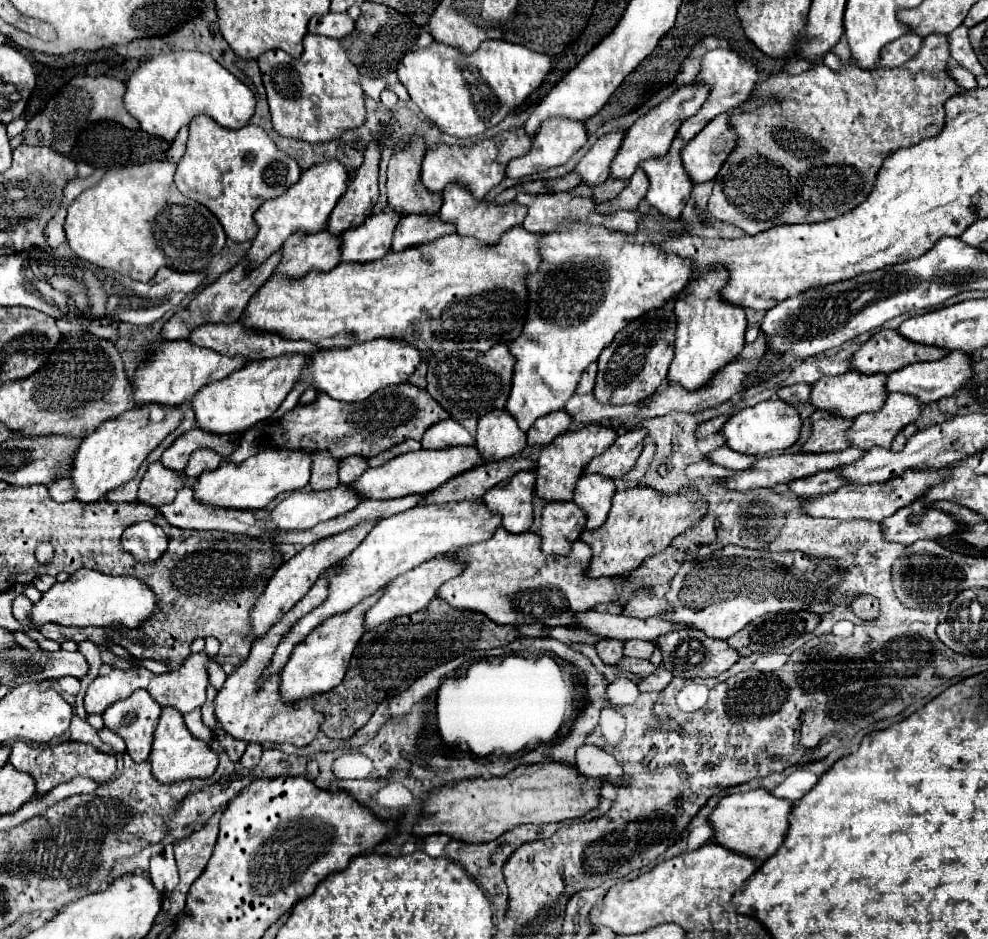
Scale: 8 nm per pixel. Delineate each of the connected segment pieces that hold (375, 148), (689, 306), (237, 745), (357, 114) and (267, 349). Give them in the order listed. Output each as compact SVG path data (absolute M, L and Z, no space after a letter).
M370 142L364 152L362 166L354 172L354 178L348 184L348 190L338 200L334 212L328 220L328 230L340 234L352 226L358 226L372 212L372 206L378 200L378 162L380 162L380 144Z
M724 268L694 276L686 290L686 298L676 300L676 344L674 344L674 360L670 364L668 382L678 382L686 390L696 390L704 386L716 370L738 358L744 346L742 330L746 330L746 314L744 308L722 298L722 288L728 282L728 272Z
M216 724L216 730L212 730L212 738L222 744L222 748L226 750L226 754L230 756L232 762L238 762L240 756L244 754L244 750L246 750L246 744L244 744L244 742L238 742L236 738L230 738L230 736L220 728L220 724Z
M306 34L304 36L304 52L298 58L292 58L290 54L282 52L282 50L268 50L258 58L258 64L260 64L262 80L266 86L266 94L268 94L272 124L278 134L314 144L314 142L334 140L338 134L342 134L350 128L356 128L364 122L364 116L366 116L364 90L356 80L358 70L352 66L352 62L348 60L348 56L342 50L338 40Z
M230 322L230 324L206 324L206 326L198 326L196 330L190 332L188 342L192 342L194 346L200 348L210 348L216 350L218 354L224 356L242 356L246 360L264 360L264 358L274 358L274 356L284 356L284 354L308 354L314 356L318 352L318 348L306 340L284 340L278 334L258 334L258 332L248 332L242 328L240 322Z

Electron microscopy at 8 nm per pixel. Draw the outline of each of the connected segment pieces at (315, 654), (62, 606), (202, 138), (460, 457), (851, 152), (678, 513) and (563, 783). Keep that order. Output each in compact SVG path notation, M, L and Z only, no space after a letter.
M382 590L374 592L370 598L364 598L358 606L350 608L348 612L326 618L318 626L318 630L314 630L310 636L306 636L306 640L300 642L292 650L292 656L286 664L286 668L282 670L280 694L282 694L284 702L296 702L296 700L308 698L316 692L332 690L334 686L338 686L338 682L342 682L348 662L352 658L354 646L358 644L360 636L364 634L364 614L366 614L366 610L370 610L374 606L374 602L378 602L378 596L382 596Z
M80 568L66 582L56 582L48 592L44 592L42 600L32 604L28 618L34 628L40 628L48 622L60 626L112 626L124 624L128 628L138 628L152 612L156 610L154 592L136 578L130 576L108 576L96 570Z
M198 114L192 118L188 128L190 136L186 152L176 170L178 190L212 210L222 222L228 238L234 242L252 240L258 232L254 212L262 206L262 202L284 194L298 182L298 162L278 150L268 134L256 124L246 124L240 130L228 130L216 124L210 116Z
M454 446L446 450L418 450L418 452L396 456L378 468L366 470L366 474L362 474L362 478L358 478L354 486L364 500L390 500L410 494L426 494L440 488L450 478L472 470L472 466L474 468L480 466L482 462L484 458L476 446Z
M930 34L924 38L920 52L900 68L876 68L870 72L858 66L846 66L846 70L834 72L818 64L798 76L786 72L764 76L754 88L754 98L762 102L760 108L740 118L730 118L740 138L736 150L714 178L714 190L708 202L710 214L754 236L780 224L824 222L854 210L870 196L878 170L888 154L942 132L946 116L944 102L966 92L948 76L948 62L946 36Z
M634 486L618 490L612 498L612 508L606 522L598 530L582 532L580 540L586 542L594 556L588 568L590 578L624 576L638 568L646 558L666 550L670 542L696 526L708 512L708 502L696 490L682 490L680 494L662 494L650 486Z
M554 760L518 766L502 778L462 780L456 788L444 786L440 792L428 796L422 816L414 826L414 834L420 838L430 834L448 834L464 842L490 842L522 824L548 824L582 818L600 804L600 788L614 782L618 780L588 778L574 766Z

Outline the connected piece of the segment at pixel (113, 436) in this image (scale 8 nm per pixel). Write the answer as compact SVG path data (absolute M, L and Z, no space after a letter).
M142 404L128 410L116 418L106 420L98 430L86 436L76 452L76 466L72 470L72 480L76 484L76 500L96 502L106 498L106 494L128 480L132 480L146 460L146 456L182 422L182 412L172 408L166 412L162 404Z

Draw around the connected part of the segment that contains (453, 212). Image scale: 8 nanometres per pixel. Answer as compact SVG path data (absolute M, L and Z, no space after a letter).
M462 184L446 186L442 196L444 196L444 202L442 202L442 208L440 208L440 218L444 222L456 224L460 236L472 236L472 238L476 238L480 242L486 242L486 244L498 242L498 238L506 230L510 230L514 226L522 226L522 222L526 218L526 206L522 206L518 202L496 204L496 202L490 202L486 198L484 200L476 200L472 196L472 192L466 186L462 186Z

